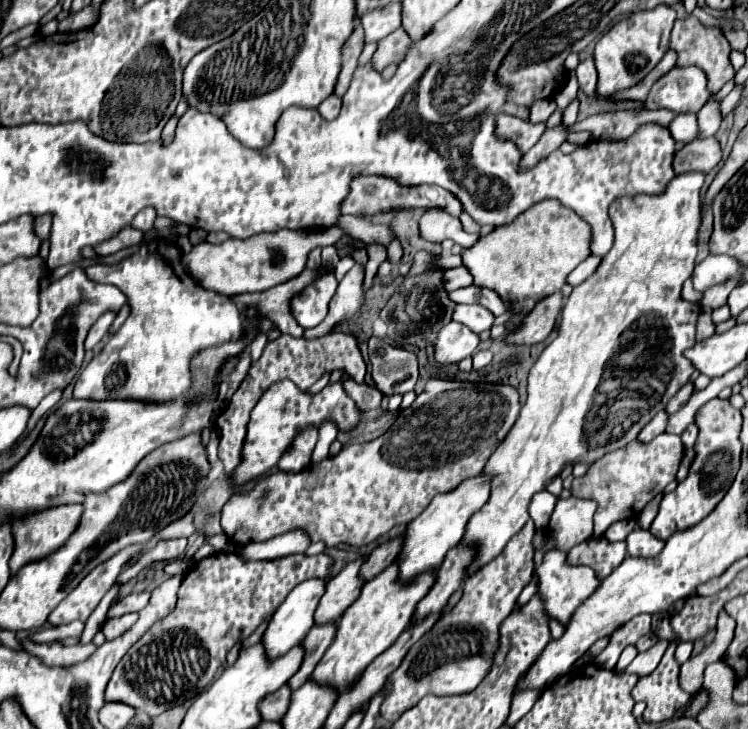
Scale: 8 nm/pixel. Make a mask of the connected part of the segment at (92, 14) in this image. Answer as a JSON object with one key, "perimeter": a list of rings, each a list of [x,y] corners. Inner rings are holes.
{"perimeter":[[[88,5],[88,7],[84,7],[82,11],[70,13],[68,17],[64,17],[64,19],[58,23],[58,31],[62,31],[62,33],[82,31],[82,29],[86,29],[86,27],[92,27],[92,25],[96,23],[96,19],[98,19],[98,11],[96,11],[92,5]]]}

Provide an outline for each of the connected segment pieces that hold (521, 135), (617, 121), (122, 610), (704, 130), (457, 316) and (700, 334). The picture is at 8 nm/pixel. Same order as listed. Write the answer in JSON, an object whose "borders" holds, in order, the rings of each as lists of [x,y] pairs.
{"borders":[[[[498,113],[498,119],[496,119],[498,137],[500,139],[510,139],[512,143],[516,143],[518,151],[522,151],[522,153],[526,153],[530,147],[534,147],[538,143],[544,129],[546,129],[544,123],[532,125],[528,121],[522,121],[518,117],[504,115],[504,113]]],[[[658,109],[658,111],[614,111],[592,115],[580,123],[572,125],[572,131],[590,131],[594,139],[628,139],[640,125],[658,123],[666,127],[676,113]]],[[[142,591],[142,593],[130,593],[130,595],[126,595],[124,599],[120,599],[116,605],[112,605],[112,607],[108,609],[106,619],[120,617],[120,615],[134,613],[134,611],[142,611],[142,609],[148,605],[148,599],[150,599],[150,591]]],[[[706,103],[700,113],[698,113],[698,135],[696,139],[700,137],[712,137],[716,131],[718,131],[718,125],[720,125],[720,113],[718,113],[718,103]]],[[[456,305],[452,321],[458,321],[470,327],[474,333],[482,333],[492,327],[494,315],[482,305]]],[[[703,307],[697,321],[696,341],[700,342],[711,337],[715,332],[715,325],[711,320],[712,309]]]]}

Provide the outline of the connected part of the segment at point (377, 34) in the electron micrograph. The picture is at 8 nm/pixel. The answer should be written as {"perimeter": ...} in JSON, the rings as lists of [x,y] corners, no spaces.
{"perimeter":[[[390,3],[386,7],[368,11],[362,15],[362,25],[366,29],[366,43],[380,41],[402,25],[402,5]]]}

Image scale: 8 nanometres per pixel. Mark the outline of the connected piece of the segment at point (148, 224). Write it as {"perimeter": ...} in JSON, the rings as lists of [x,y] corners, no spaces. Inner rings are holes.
{"perimeter":[[[145,208],[134,217],[130,225],[142,232],[146,232],[153,227],[156,217],[154,208]]]}

